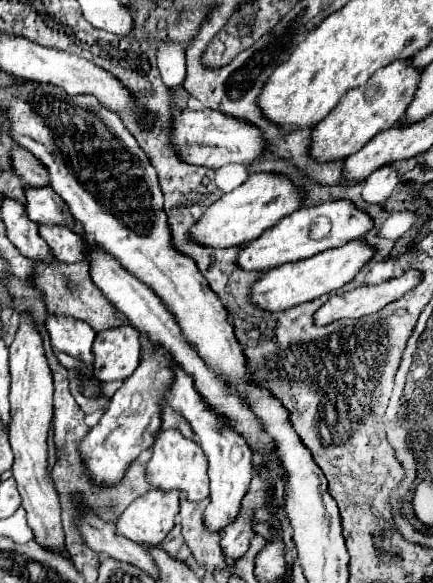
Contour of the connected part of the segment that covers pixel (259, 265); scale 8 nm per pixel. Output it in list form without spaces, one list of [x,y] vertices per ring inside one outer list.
[[[331,201],[331,203],[307,207],[307,209],[297,209],[297,213],[287,215],[275,227],[267,229],[261,237],[247,243],[239,251],[235,263],[243,271],[265,273],[283,263],[301,261],[301,259],[313,257],[321,251],[341,247],[353,239],[361,239],[365,235],[365,231],[369,231],[371,227],[373,227],[371,217],[367,217],[367,213],[359,211],[351,201]]]

